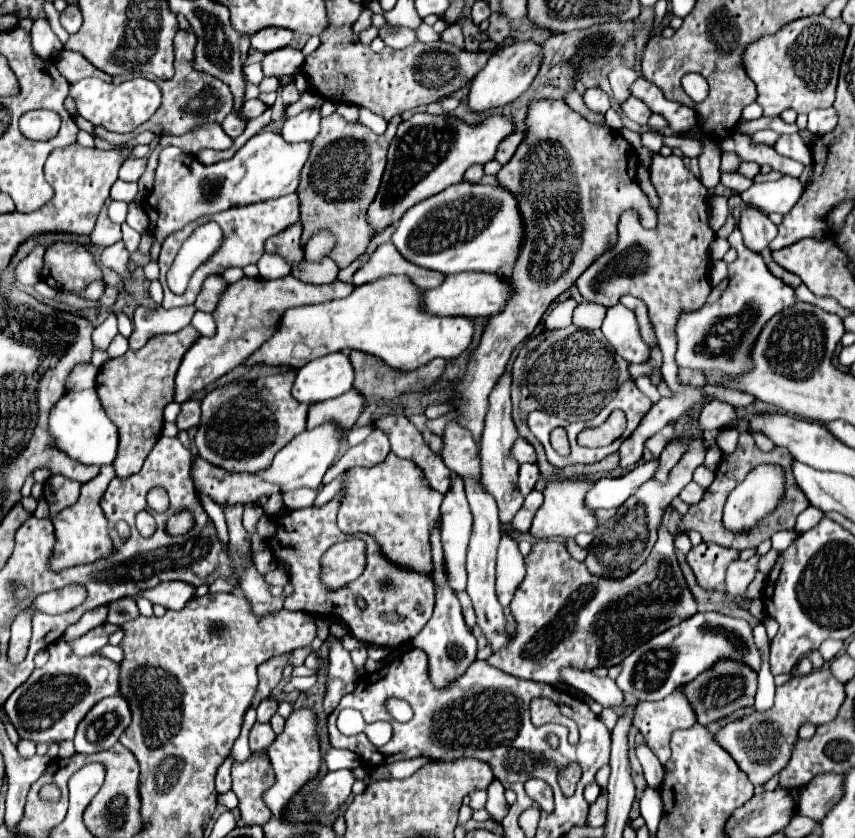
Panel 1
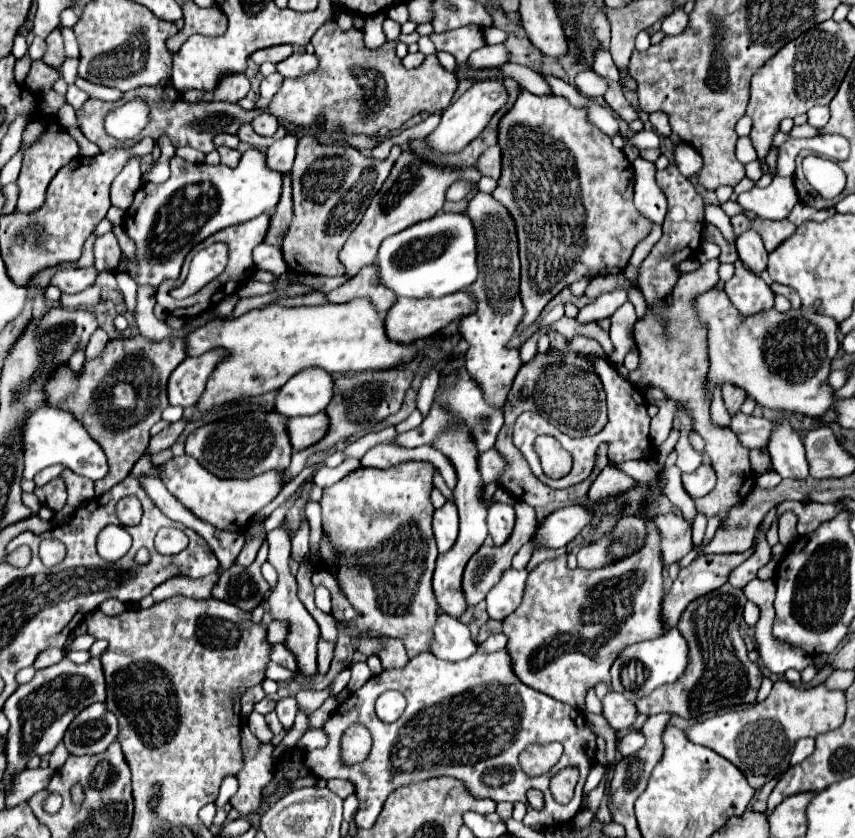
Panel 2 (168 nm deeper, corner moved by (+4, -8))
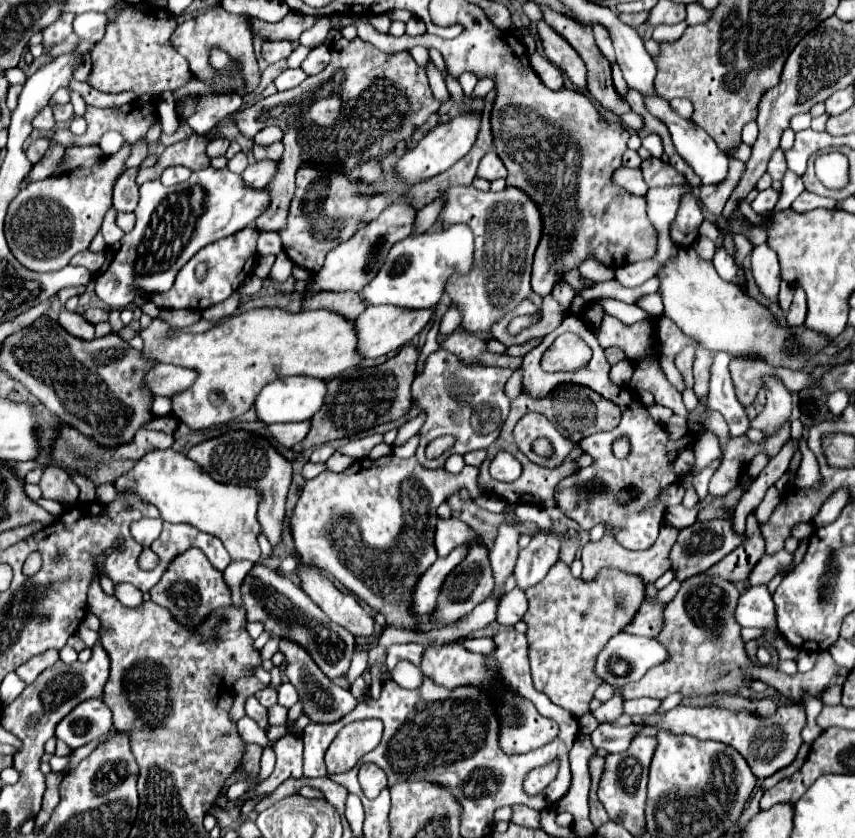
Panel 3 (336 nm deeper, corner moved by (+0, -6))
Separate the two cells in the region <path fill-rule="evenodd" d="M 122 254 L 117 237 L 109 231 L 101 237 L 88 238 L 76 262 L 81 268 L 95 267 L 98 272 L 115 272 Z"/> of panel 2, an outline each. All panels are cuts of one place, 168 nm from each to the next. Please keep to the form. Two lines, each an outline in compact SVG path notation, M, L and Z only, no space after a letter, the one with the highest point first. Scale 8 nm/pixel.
M113 231L96 237L94 243L94 267L98 272L115 272L122 255L121 247Z
M92 236L88 238L85 242L85 245L83 245L81 257L79 257L79 260L76 260L77 266L81 268L85 267L94 267L94 243L95 243L96 237Z

